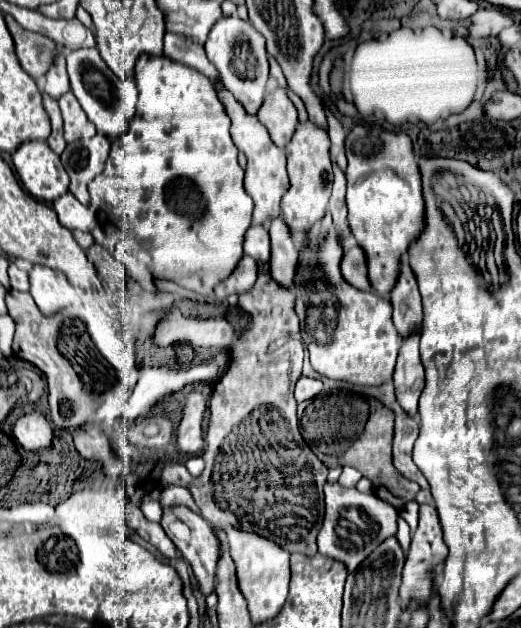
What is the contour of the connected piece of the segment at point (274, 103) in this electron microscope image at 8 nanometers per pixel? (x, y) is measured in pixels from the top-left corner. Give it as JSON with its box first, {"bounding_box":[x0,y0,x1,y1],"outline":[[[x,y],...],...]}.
{"bounding_box":[258,89,298,149],"outline":[[[272,89],[268,91],[260,111],[258,111],[260,123],[270,133],[270,139],[276,143],[276,147],[284,149],[288,141],[294,135],[294,129],[298,125],[298,115],[294,103],[288,99],[284,89]]]}

